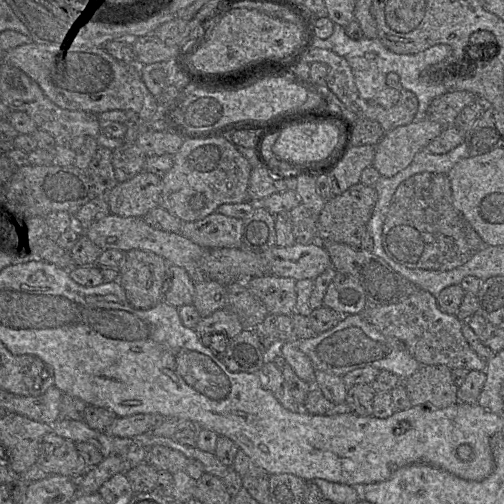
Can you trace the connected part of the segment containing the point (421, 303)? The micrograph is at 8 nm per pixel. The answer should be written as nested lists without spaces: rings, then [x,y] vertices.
[[[418,290],[394,304],[367,305],[361,316],[379,331],[402,341],[409,353],[421,365],[445,365],[450,369],[486,370],[487,360],[481,358],[464,338],[461,328],[463,321],[456,315],[443,312],[434,295]]]

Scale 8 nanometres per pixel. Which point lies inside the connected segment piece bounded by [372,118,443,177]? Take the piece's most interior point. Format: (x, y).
(396, 149)

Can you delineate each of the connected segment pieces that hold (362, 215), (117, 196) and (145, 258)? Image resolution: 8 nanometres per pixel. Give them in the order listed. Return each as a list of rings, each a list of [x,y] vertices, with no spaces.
[[[361,182],[325,201],[324,207],[318,215],[316,241],[335,241],[372,252],[373,240],[368,234],[367,224],[373,214],[376,202],[377,192],[374,186],[367,186]]]
[[[142,171],[133,178],[117,183],[107,194],[110,213],[121,217],[143,218],[151,209],[159,206],[162,192],[162,177]]]
[[[142,250],[125,253],[118,282],[129,304],[136,309],[150,309],[164,299],[168,263],[161,256]]]

